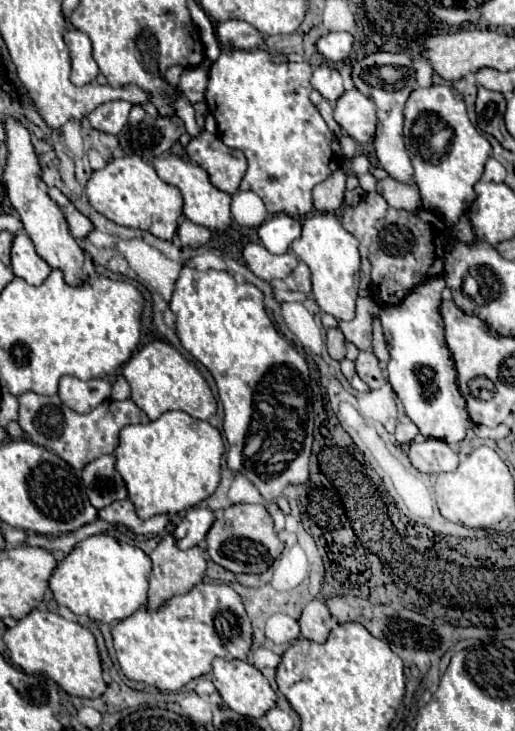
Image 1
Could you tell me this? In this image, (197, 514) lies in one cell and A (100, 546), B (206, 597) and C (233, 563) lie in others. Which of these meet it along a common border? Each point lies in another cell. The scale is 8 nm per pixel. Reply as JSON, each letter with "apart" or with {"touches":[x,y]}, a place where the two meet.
{"A":"apart","B":"apart","C":{"touches":[209,528]}}

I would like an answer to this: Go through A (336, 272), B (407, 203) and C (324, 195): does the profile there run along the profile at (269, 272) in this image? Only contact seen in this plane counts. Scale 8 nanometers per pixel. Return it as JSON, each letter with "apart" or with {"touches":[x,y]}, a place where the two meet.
{"A":{"touches":[294,254]},"B":"apart","C":"apart"}

